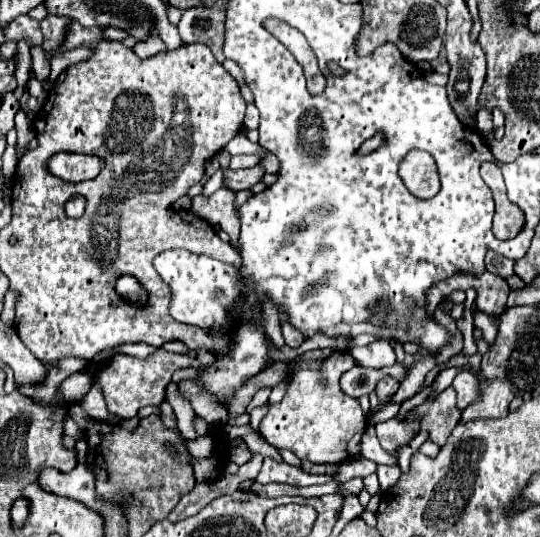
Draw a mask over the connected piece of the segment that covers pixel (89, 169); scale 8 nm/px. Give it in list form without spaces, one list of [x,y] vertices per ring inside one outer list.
[[[56,153],[50,159],[48,169],[64,181],[78,183],[78,181],[94,179],[102,169],[102,159],[90,155],[76,155],[76,153]]]

